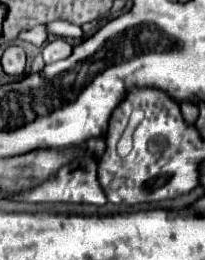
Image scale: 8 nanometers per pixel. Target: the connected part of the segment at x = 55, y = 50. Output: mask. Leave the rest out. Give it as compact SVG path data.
M55 38L55 40L51 40L51 42L47 42L43 46L43 58L45 58L47 64L49 62L57 62L61 58L67 58L71 54L71 50L73 50L73 46L67 40Z

